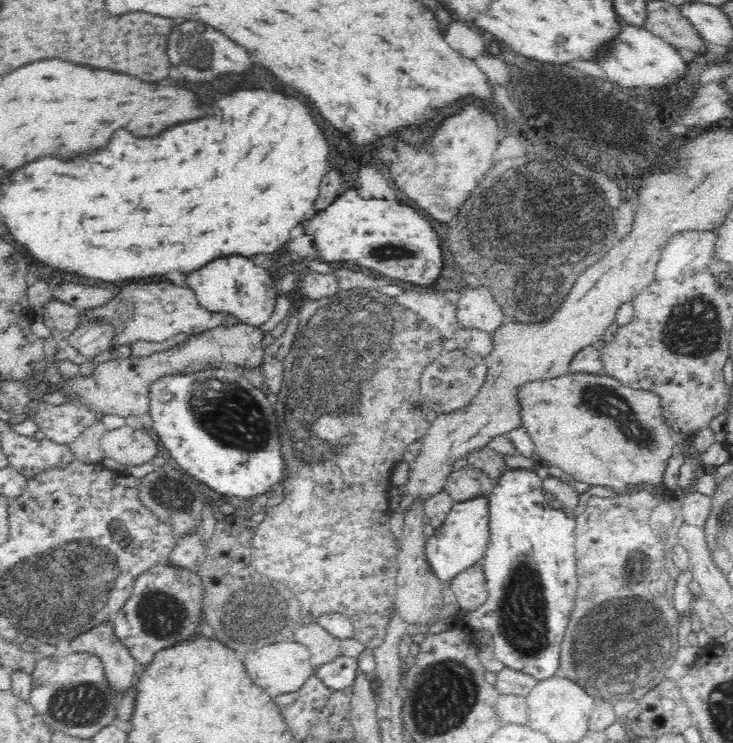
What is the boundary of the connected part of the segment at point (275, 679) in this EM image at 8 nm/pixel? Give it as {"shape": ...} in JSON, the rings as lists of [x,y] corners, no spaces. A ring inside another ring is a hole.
{"shape":[[[288,638],[286,648],[258,648],[243,652],[242,656],[248,674],[272,697],[298,690],[314,675],[310,650],[295,639],[289,641]]]}

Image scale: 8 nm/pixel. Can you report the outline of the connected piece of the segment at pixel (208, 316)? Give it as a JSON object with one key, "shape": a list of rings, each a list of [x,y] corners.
{"shape":[[[132,282],[124,284],[112,302],[78,311],[77,326],[90,321],[104,321],[114,328],[110,344],[120,346],[139,341],[166,342],[168,338],[185,332],[191,336],[216,328],[237,324],[238,320],[231,312],[214,312],[204,308],[196,300],[190,288],[174,286],[168,282]]]}

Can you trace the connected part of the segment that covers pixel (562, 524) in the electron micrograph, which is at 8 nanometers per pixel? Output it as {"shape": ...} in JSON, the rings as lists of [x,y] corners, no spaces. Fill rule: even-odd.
{"shape":[[[503,467],[498,472],[496,483],[487,496],[491,535],[481,561],[489,596],[478,610],[464,612],[461,618],[474,632],[491,632],[494,653],[505,666],[532,674],[537,680],[556,674],[560,644],[574,606],[577,568],[575,521],[562,512],[559,504],[555,505],[543,482],[535,470],[528,468],[505,470]]]}

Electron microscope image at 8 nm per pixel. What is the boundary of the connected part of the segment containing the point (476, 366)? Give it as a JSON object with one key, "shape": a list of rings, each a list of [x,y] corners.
{"shape":[[[438,354],[420,374],[420,397],[428,410],[448,414],[466,407],[479,392],[486,377],[486,366],[479,354]]]}

